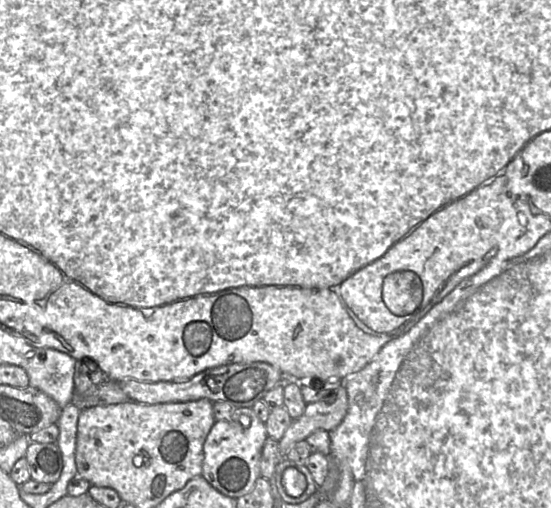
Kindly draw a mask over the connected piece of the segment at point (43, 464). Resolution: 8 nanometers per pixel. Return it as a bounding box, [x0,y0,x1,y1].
[25,442,63,483]

